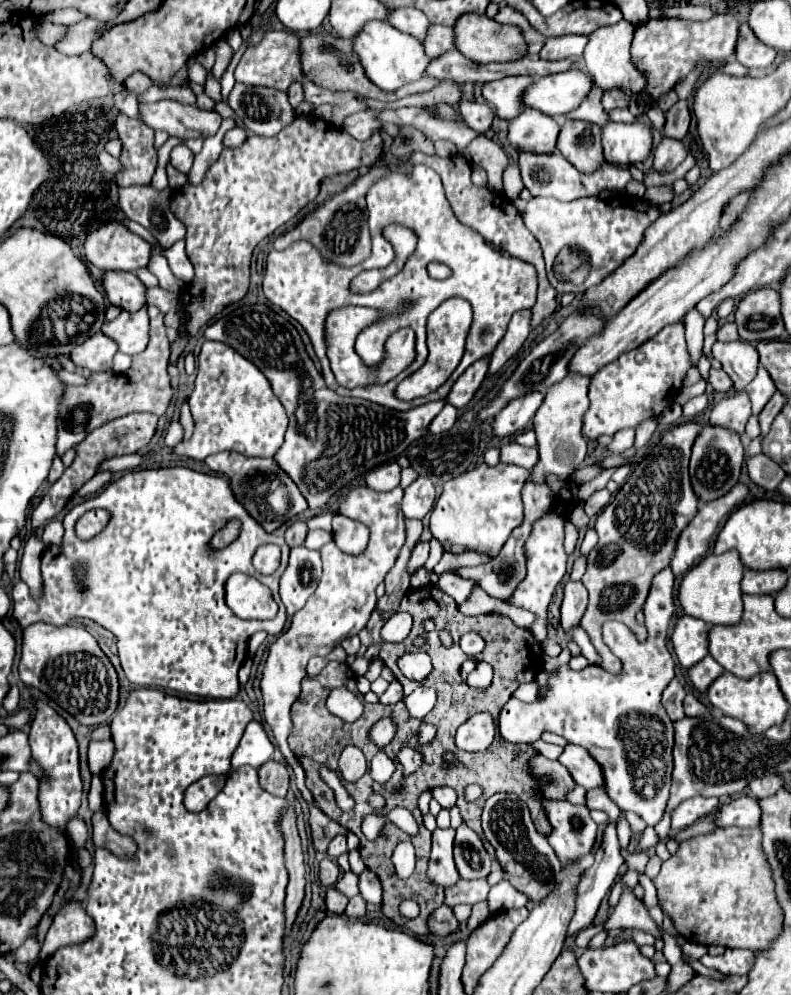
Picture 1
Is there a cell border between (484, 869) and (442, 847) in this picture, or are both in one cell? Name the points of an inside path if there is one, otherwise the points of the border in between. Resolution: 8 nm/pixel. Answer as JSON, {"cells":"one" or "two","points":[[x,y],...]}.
{"cells":"two","points":[[455,830],[453,854],[454,861],[456,862],[456,867],[458,868],[458,873],[460,873],[461,875],[461,880]]}

